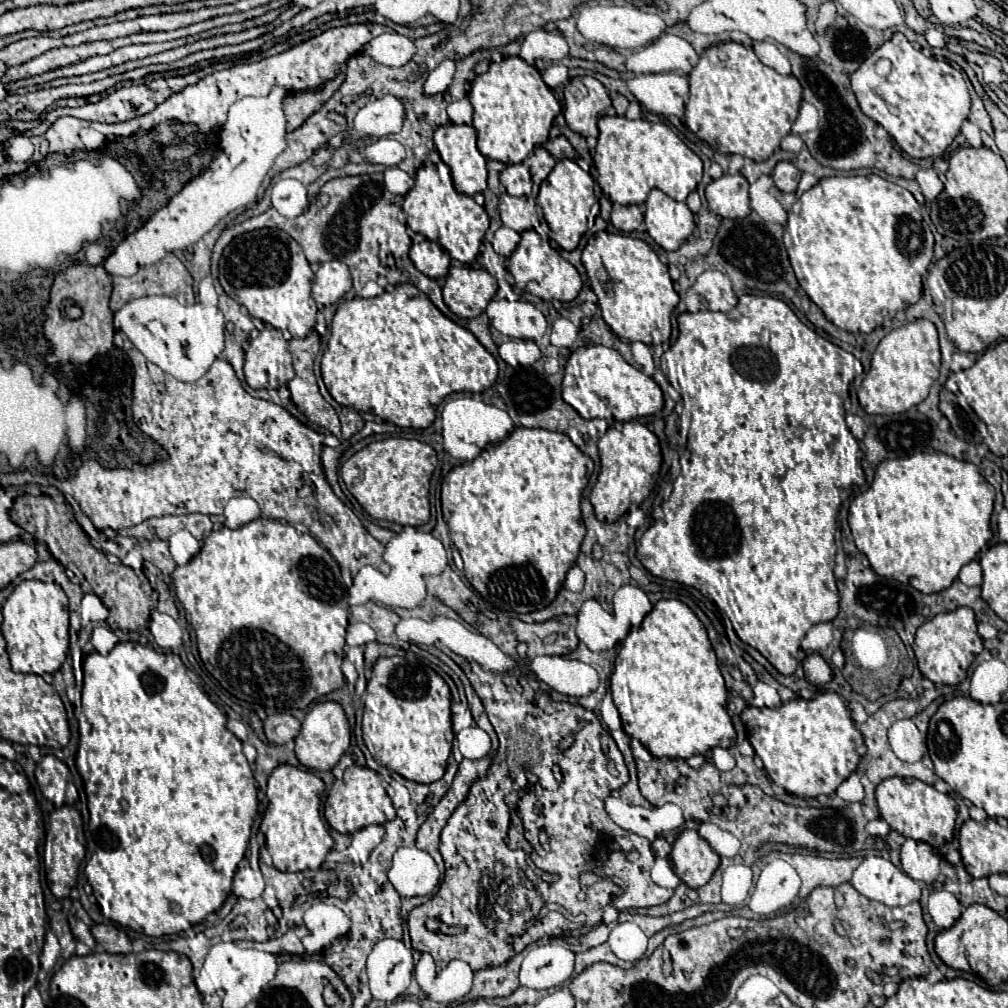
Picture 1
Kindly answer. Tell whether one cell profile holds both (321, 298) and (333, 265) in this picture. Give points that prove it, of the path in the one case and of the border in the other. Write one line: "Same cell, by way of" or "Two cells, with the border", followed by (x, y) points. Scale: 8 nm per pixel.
Same cell, by way of (340, 272)

